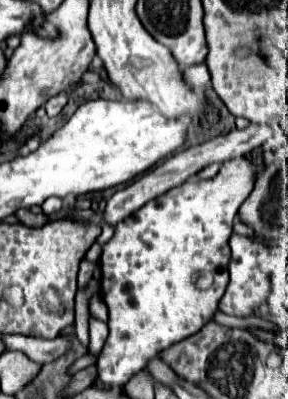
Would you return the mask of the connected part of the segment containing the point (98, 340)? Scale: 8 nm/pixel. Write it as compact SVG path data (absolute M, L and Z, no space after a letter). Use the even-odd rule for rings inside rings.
M91 318L89 320L89 346L87 346L87 354L93 354L97 356L103 348L107 340L107 324L97 320L97 318Z

